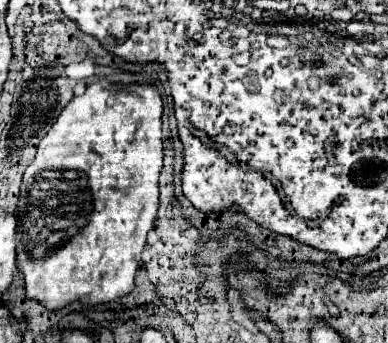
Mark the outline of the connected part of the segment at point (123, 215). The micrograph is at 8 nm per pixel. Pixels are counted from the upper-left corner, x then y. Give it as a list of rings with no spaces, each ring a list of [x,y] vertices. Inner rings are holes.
[[[98,80],[86,88],[82,96],[74,96],[68,106],[60,112],[58,120],[50,128],[50,132],[40,140],[38,154],[34,162],[26,168],[24,180],[20,186],[20,200],[16,206],[16,224],[18,224],[18,244],[16,256],[18,256],[18,268],[24,274],[26,282],[26,298],[38,300],[44,304],[46,310],[54,312],[60,310],[74,300],[80,300],[88,306],[108,304],[114,302],[134,288],[134,278],[140,268],[140,254],[146,246],[146,234],[154,228],[156,222],[156,210],[158,210],[158,174],[162,170],[162,100],[154,86],[130,86],[128,90],[122,90],[116,84],[110,84],[108,80]]]

